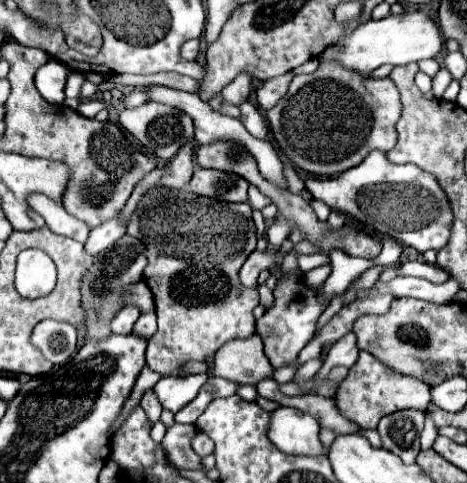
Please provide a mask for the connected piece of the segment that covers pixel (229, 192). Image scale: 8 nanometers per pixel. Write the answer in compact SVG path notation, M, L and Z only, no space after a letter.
M199 168L195 170L189 188L199 196L209 196L225 202L245 202L247 200L245 192L249 188L249 182L237 174Z

